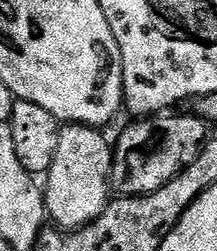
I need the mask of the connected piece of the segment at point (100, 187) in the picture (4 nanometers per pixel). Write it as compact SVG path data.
M69 123L61 126L58 137L58 149L54 153L54 161L50 165L46 182L43 184L44 210L47 218L61 231L79 231L80 228L94 220L104 212L110 202L110 180L112 178L112 161L114 147L104 140L105 132L94 127L83 127L81 123Z

